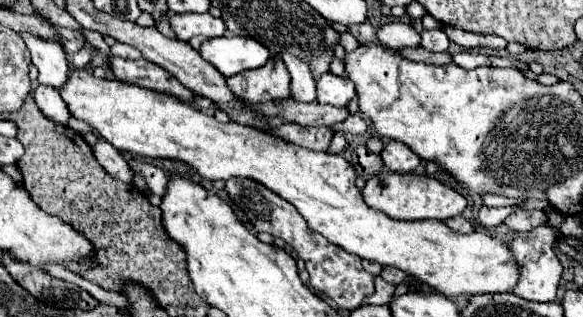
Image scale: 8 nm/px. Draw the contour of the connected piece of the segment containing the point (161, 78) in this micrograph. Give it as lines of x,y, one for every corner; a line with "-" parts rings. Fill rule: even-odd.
110,55
110,65
112,71
116,75
116,79
126,81
126,83
134,83
152,91
162,91
168,95
174,95
182,101
190,101
194,97
194,93
190,93
190,89
186,89
178,79
174,79
168,71
164,71
162,67
158,67
152,61
146,59
138,59
138,61
126,61
126,59
118,59
114,55

